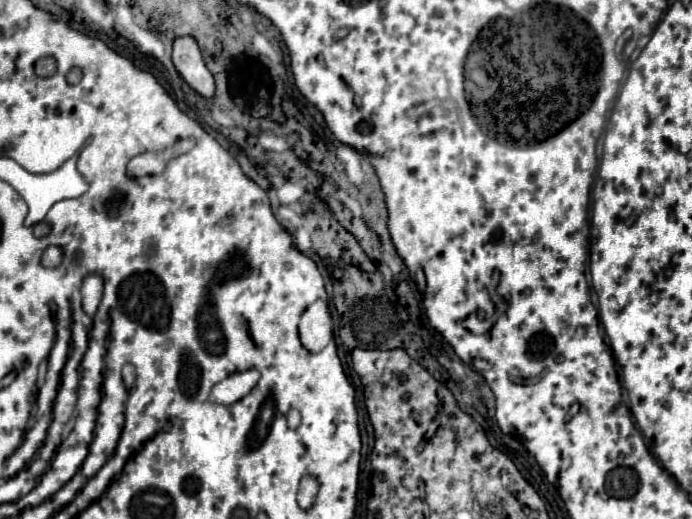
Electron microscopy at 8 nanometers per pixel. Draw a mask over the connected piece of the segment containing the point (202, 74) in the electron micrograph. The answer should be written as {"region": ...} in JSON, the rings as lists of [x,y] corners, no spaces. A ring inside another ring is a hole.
{"region":[[[180,36],[174,40],[174,52],[172,62],[180,76],[204,98],[214,96],[214,78],[208,72],[202,52],[192,36]]]}

